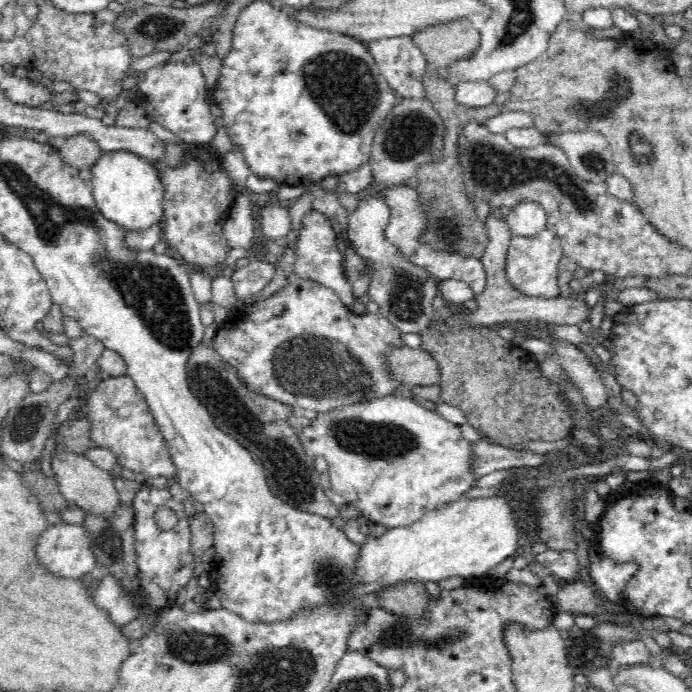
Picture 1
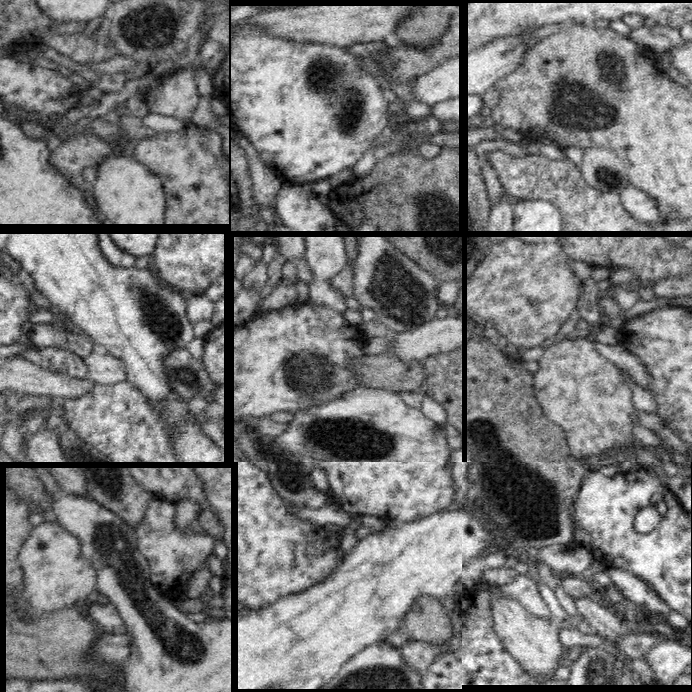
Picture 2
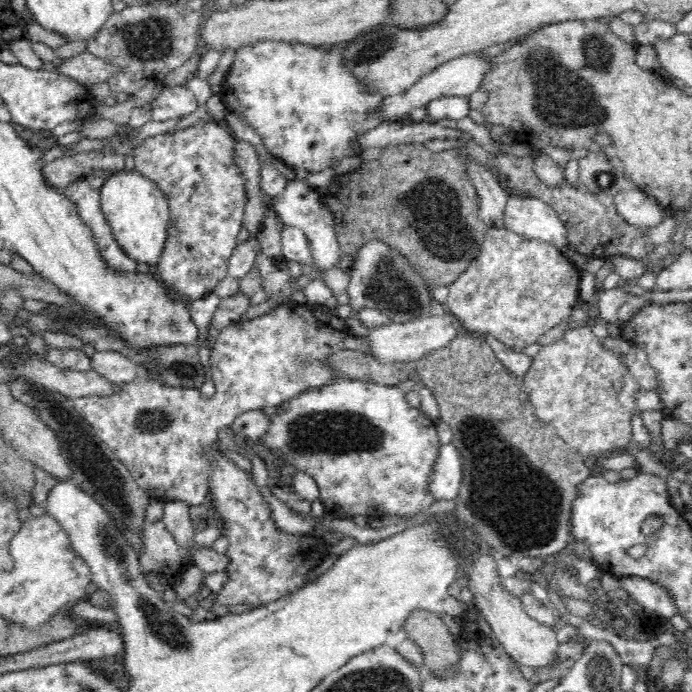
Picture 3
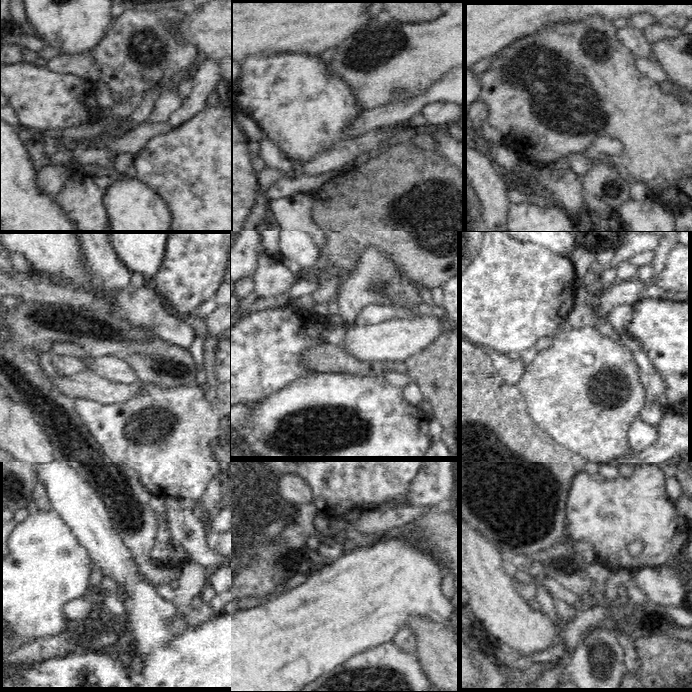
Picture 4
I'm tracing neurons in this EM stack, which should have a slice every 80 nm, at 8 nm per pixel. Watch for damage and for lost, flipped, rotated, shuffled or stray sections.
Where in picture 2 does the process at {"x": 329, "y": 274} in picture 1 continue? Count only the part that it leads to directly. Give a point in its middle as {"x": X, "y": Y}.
{"x": 326, "y": 255}

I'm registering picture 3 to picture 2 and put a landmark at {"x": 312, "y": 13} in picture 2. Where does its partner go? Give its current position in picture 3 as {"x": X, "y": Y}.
{"x": 315, "y": 8}

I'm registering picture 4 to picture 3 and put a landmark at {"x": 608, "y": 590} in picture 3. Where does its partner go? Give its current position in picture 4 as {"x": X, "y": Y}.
{"x": 608, "y": 585}

